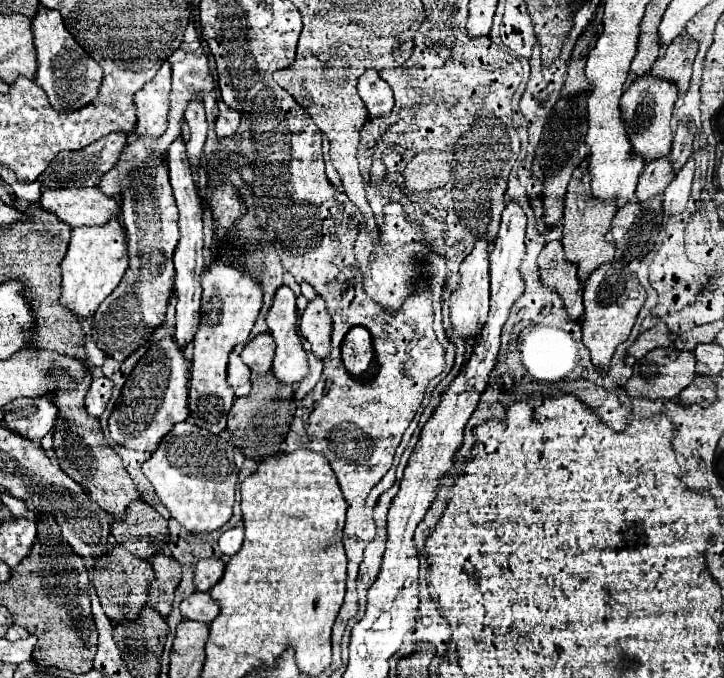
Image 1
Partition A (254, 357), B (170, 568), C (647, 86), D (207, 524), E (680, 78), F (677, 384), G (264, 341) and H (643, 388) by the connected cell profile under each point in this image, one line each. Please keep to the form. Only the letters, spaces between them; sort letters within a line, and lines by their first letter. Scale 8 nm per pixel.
A G
B
C
D
E
F H

